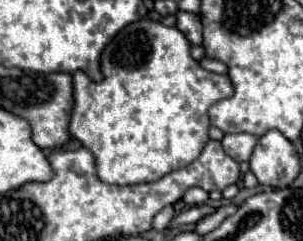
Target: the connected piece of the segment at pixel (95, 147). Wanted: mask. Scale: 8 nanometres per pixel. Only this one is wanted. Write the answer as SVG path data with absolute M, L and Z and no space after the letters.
M139 19L113 37L101 55L101 71L105 79L99 83L91 81L83 71L73 75L75 107L69 133L93 151L99 179L113 185L149 183L175 169L187 167L209 141L209 107L233 95L229 75L205 71L199 61L191 57L191 43L177 27L165 27L149 19Z

